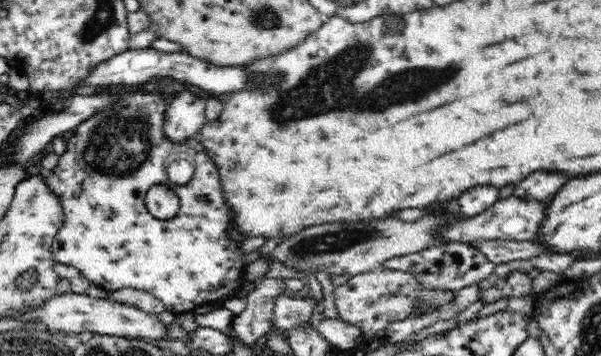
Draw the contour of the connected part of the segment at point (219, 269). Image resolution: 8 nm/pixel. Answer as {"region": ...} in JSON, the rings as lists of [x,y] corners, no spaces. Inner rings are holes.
{"region":[[[137,92],[137,93],[121,93],[116,94],[120,96],[120,101],[115,106],[115,110],[107,110],[107,112],[101,112],[97,116],[93,116],[84,120],[79,126],[76,126],[75,132],[71,133],[66,138],[67,148],[62,156],[59,157],[58,164],[55,168],[44,176],[49,188],[59,197],[61,206],[63,207],[64,214],[64,226],[56,234],[52,251],[56,262],[71,264],[81,271],[81,274],[85,278],[89,279],[89,282],[105,288],[105,290],[112,292],[119,292],[121,289],[135,289],[136,291],[145,291],[152,294],[156,299],[159,299],[167,310],[174,311],[177,314],[187,311],[195,311],[201,305],[217,305],[223,306],[227,300],[231,300],[235,296],[239,296],[245,282],[245,256],[247,253],[241,249],[243,238],[237,232],[233,231],[231,222],[232,214],[224,197],[224,190],[219,180],[219,188],[175,188],[174,183],[169,182],[165,184],[171,187],[177,197],[179,197],[180,209],[177,216],[170,218],[169,220],[159,220],[155,218],[146,207],[145,197],[146,192],[155,185],[153,178],[151,178],[151,166],[161,166],[163,168],[163,158],[167,158],[167,148],[171,150],[171,147],[189,147],[191,155],[197,155],[199,152],[203,152],[205,149],[198,139],[186,140],[186,143],[171,143],[169,139],[165,138],[163,133],[163,120],[166,113],[168,103],[163,100],[163,97],[159,94],[149,94],[149,92]]]}

